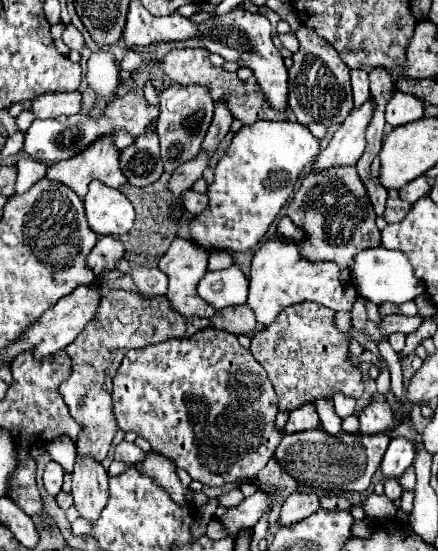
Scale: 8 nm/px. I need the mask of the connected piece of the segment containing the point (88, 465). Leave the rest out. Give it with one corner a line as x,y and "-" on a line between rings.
92,456
76,458
72,472
74,506
86,520
96,520
108,502
108,472

